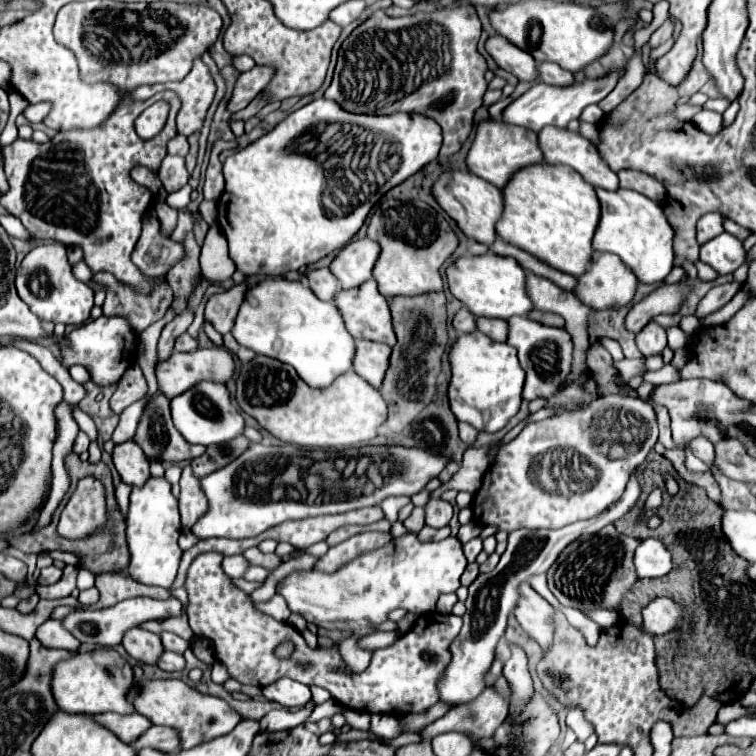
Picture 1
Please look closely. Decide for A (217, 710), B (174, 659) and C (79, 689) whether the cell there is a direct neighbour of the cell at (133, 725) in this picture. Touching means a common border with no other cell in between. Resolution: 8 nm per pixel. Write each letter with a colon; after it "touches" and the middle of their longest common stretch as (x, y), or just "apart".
A: touches (145, 716)
B: apart
C: touches (114, 712)

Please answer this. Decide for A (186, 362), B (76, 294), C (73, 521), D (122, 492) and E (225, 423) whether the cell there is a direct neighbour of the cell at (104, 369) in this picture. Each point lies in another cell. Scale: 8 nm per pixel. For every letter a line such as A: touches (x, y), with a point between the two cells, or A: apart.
A: apart
B: touches (81, 324)
C: apart
D: apart
E: apart

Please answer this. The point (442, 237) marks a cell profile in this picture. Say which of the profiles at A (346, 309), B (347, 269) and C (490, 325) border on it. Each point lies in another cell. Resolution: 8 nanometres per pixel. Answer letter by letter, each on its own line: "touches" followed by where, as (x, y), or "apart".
A: touches (379, 290)
B: touches (378, 255)
C: apart

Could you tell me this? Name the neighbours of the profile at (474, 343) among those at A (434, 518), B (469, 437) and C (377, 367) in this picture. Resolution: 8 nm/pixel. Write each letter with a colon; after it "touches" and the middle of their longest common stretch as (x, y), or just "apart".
A: apart
B: touches (469, 424)
C: apart

